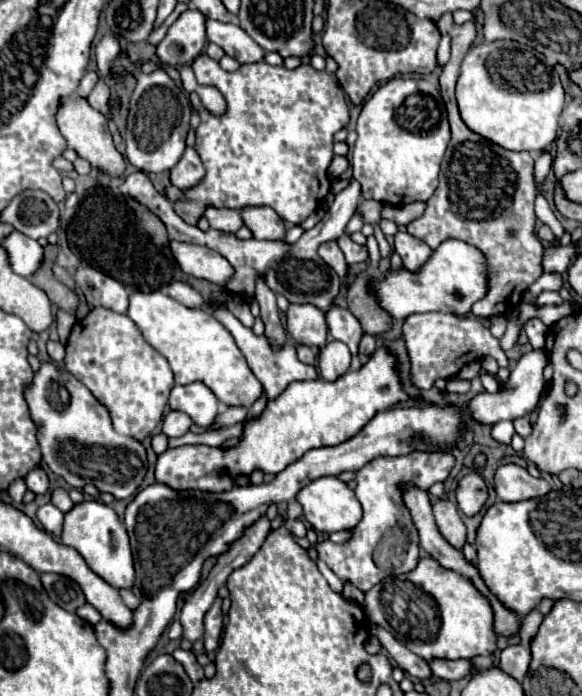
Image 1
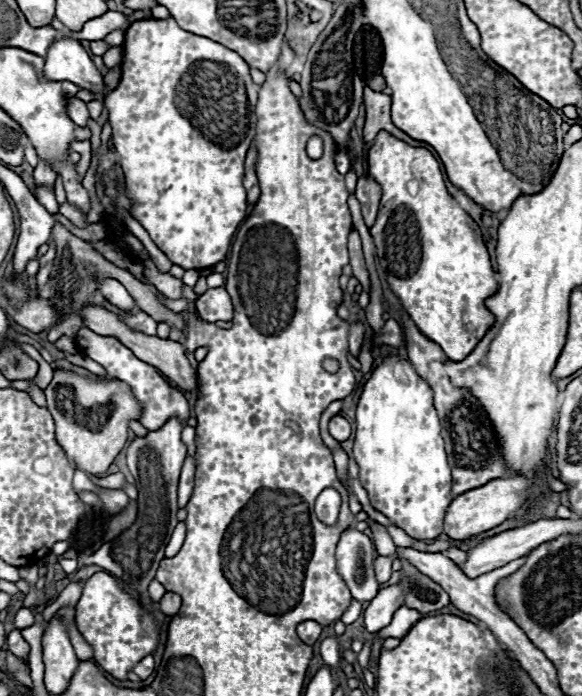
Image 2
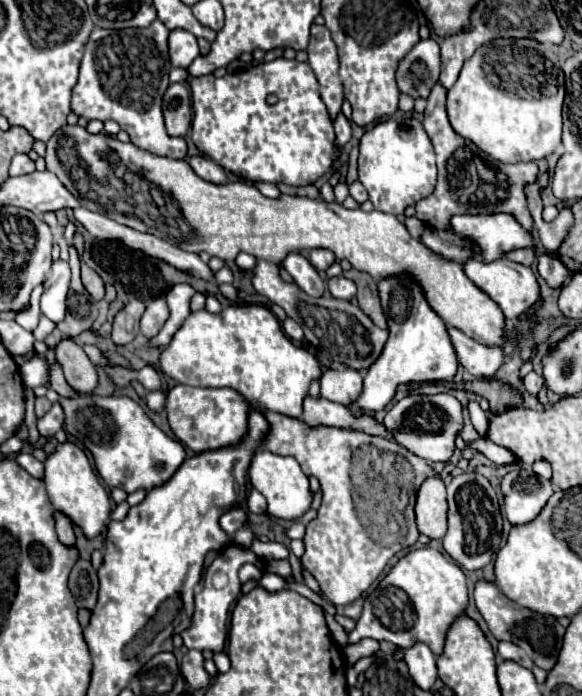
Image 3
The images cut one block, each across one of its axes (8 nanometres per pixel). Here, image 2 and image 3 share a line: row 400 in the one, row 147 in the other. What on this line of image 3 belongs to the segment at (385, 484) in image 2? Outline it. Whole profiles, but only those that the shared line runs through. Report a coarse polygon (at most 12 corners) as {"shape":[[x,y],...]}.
{"shape":[[388,118],[360,138],[358,180],[402,216],[436,186],[422,122]]}

